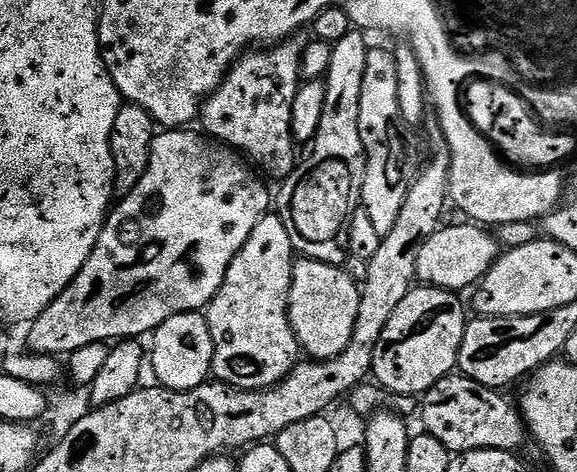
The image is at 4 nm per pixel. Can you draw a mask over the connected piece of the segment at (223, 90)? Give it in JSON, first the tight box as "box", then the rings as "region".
{"box":[200,41,302,181],"region":[[[283,41],[273,48],[271,55],[254,55],[251,59],[239,58],[231,66],[224,82],[207,95],[200,107],[201,130],[211,139],[217,139],[241,153],[259,172],[271,175],[277,181],[285,181],[294,172],[294,134],[292,133],[292,101],[296,97],[302,79],[302,49],[298,41]]]}

